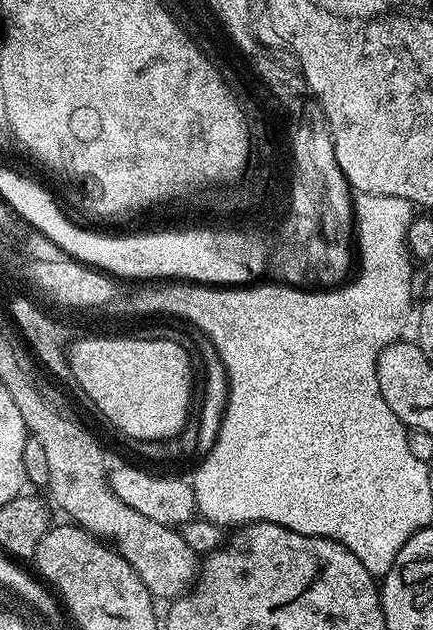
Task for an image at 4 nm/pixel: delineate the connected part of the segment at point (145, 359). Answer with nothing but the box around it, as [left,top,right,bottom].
[67,337,192,439]

